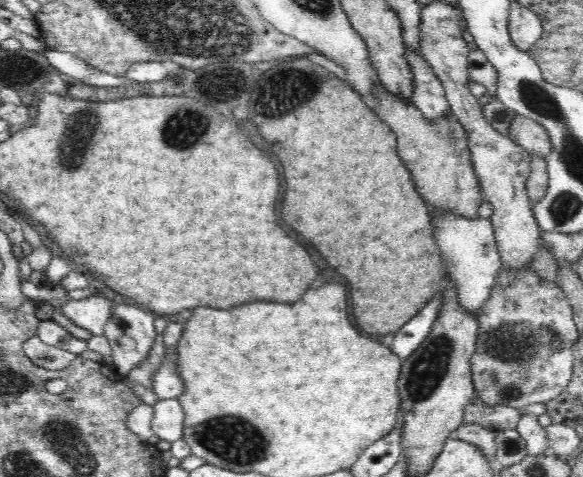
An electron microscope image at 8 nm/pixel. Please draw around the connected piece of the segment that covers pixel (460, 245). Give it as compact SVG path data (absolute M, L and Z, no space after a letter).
M455 213L431 215L431 217L433 234L442 252L446 276L455 285L458 305L463 307L466 314L478 317L484 303L490 299L496 277L503 267L491 219L467 219Z

